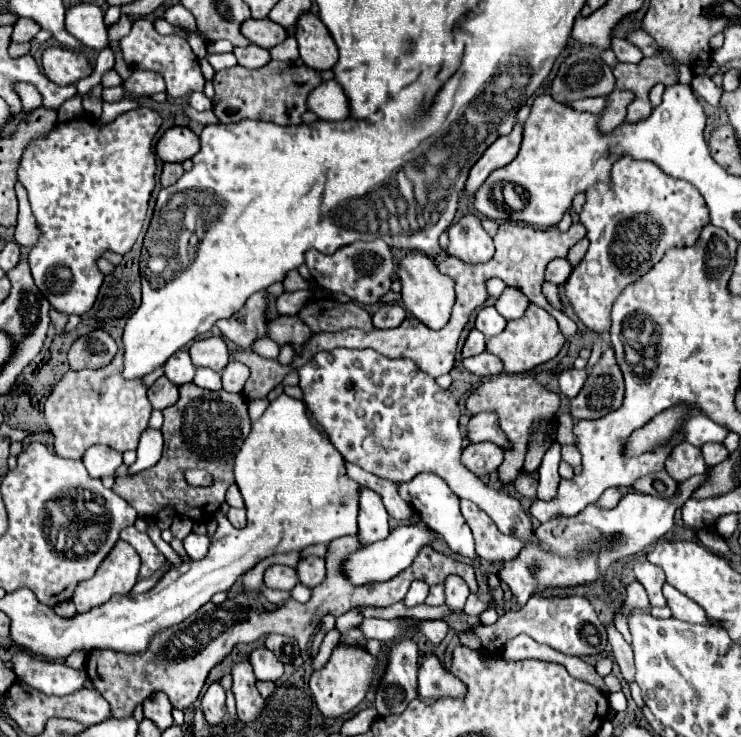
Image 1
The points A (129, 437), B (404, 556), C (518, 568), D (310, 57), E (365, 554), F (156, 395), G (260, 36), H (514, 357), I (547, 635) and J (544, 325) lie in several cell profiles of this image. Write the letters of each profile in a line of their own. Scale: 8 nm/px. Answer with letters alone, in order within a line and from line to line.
A
B E
C
D
F
G
H J
I

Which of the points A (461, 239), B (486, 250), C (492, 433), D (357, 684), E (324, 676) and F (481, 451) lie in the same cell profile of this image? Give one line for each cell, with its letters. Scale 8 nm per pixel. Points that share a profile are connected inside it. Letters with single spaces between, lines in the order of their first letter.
A B
C
D E
F

